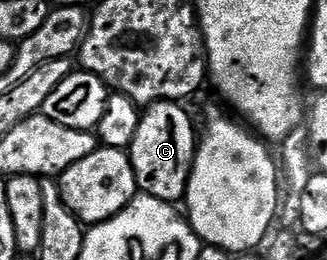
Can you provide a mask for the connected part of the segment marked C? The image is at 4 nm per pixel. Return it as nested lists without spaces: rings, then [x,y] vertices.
[[[157,101],[146,106],[140,116],[137,135],[133,135],[129,146],[140,194],[172,203],[182,202],[186,198],[187,184],[195,162],[197,125],[195,129],[190,115],[183,108],[178,101]]]

